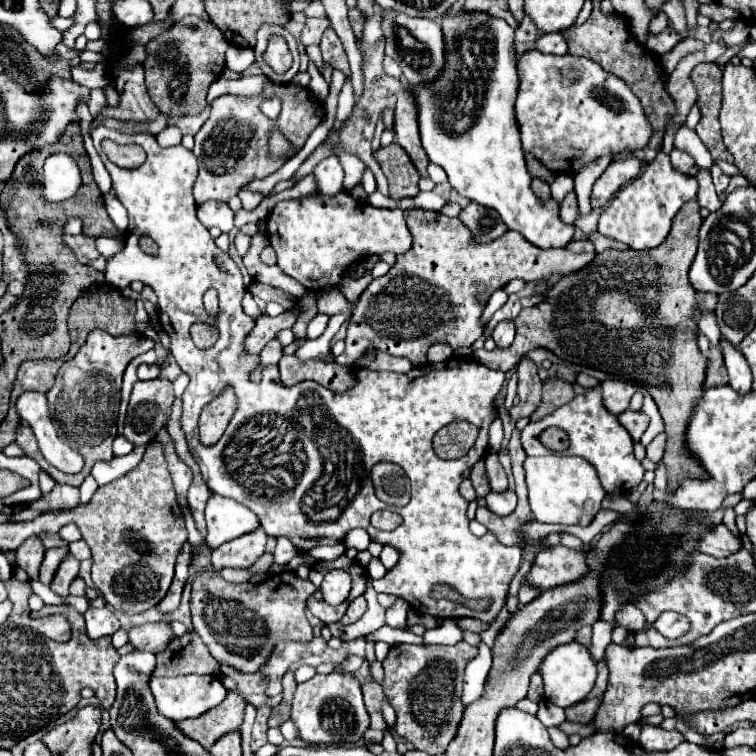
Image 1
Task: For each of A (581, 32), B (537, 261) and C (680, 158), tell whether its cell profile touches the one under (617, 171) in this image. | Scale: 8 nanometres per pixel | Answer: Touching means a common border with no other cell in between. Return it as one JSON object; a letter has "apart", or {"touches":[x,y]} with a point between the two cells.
{"A":{"touches":[636,157]},"B":"apart","C":"apart"}

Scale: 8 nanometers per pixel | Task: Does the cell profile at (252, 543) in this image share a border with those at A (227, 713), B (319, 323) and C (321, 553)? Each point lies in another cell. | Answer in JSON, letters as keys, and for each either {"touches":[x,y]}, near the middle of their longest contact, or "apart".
{"A":"apart","B":"apart","C":"apart"}

